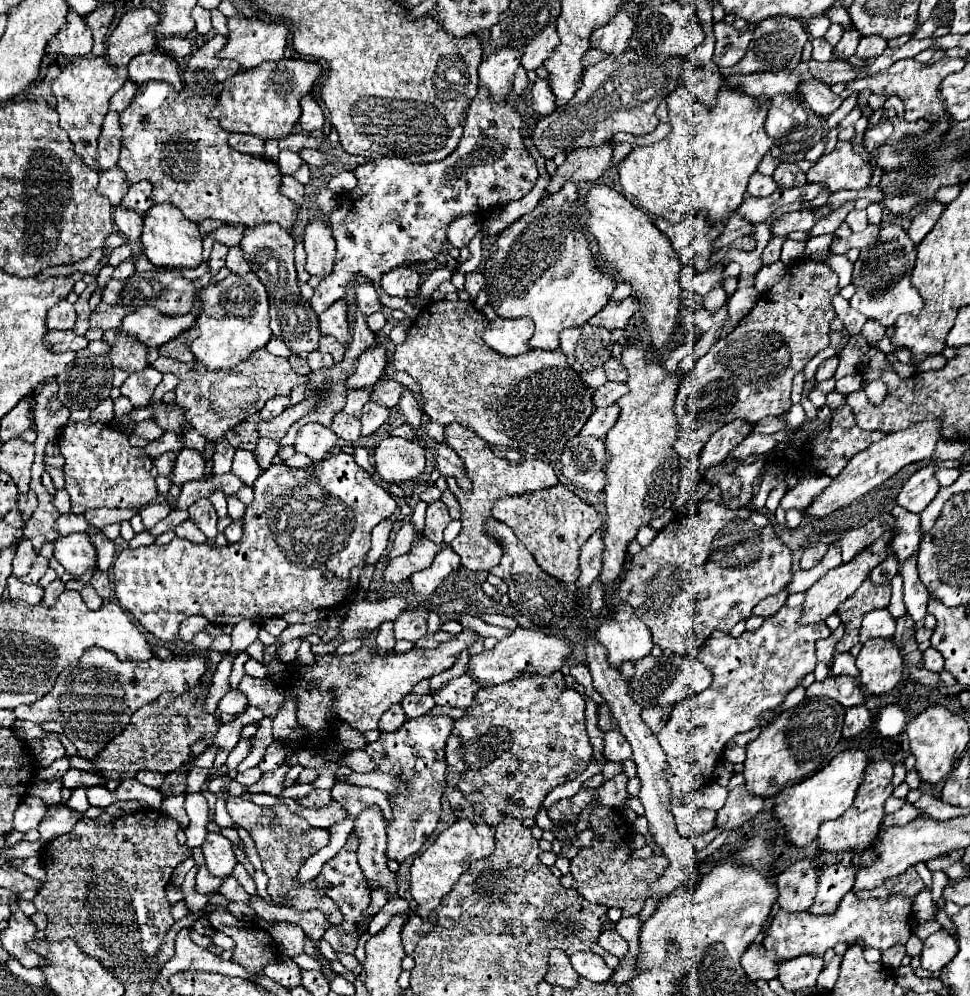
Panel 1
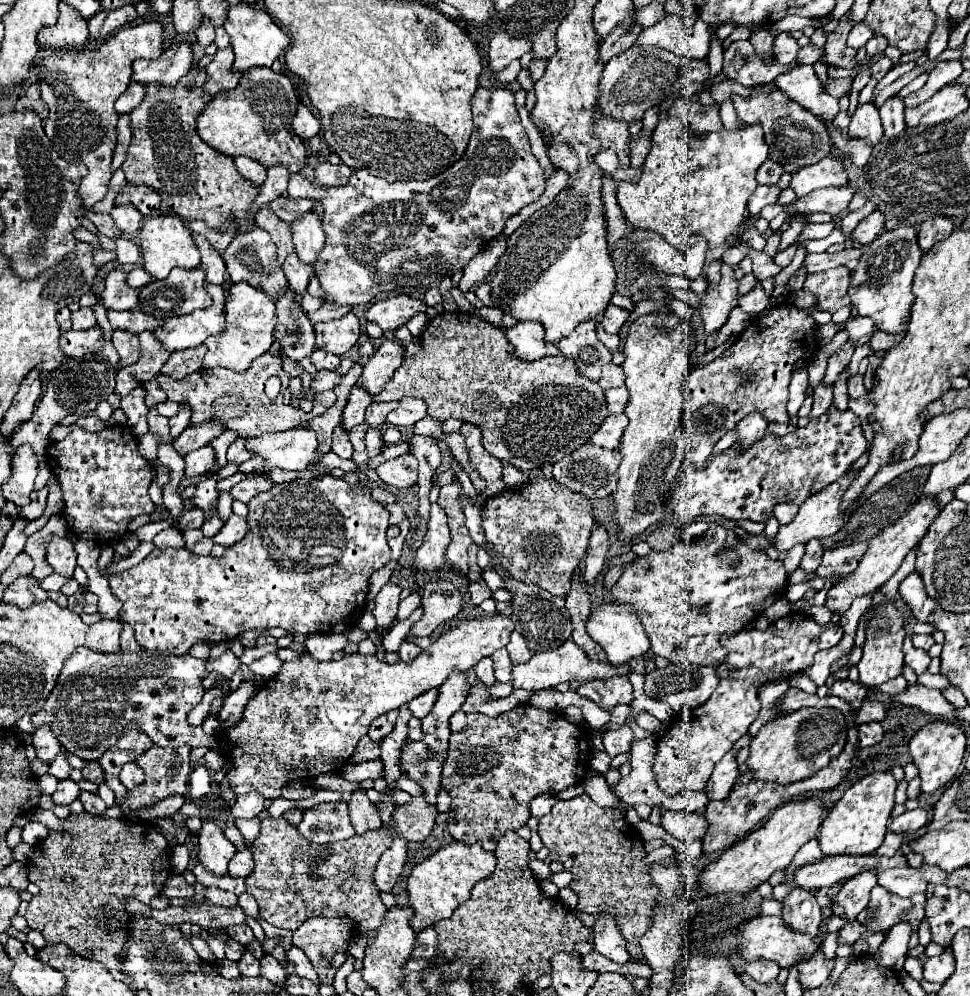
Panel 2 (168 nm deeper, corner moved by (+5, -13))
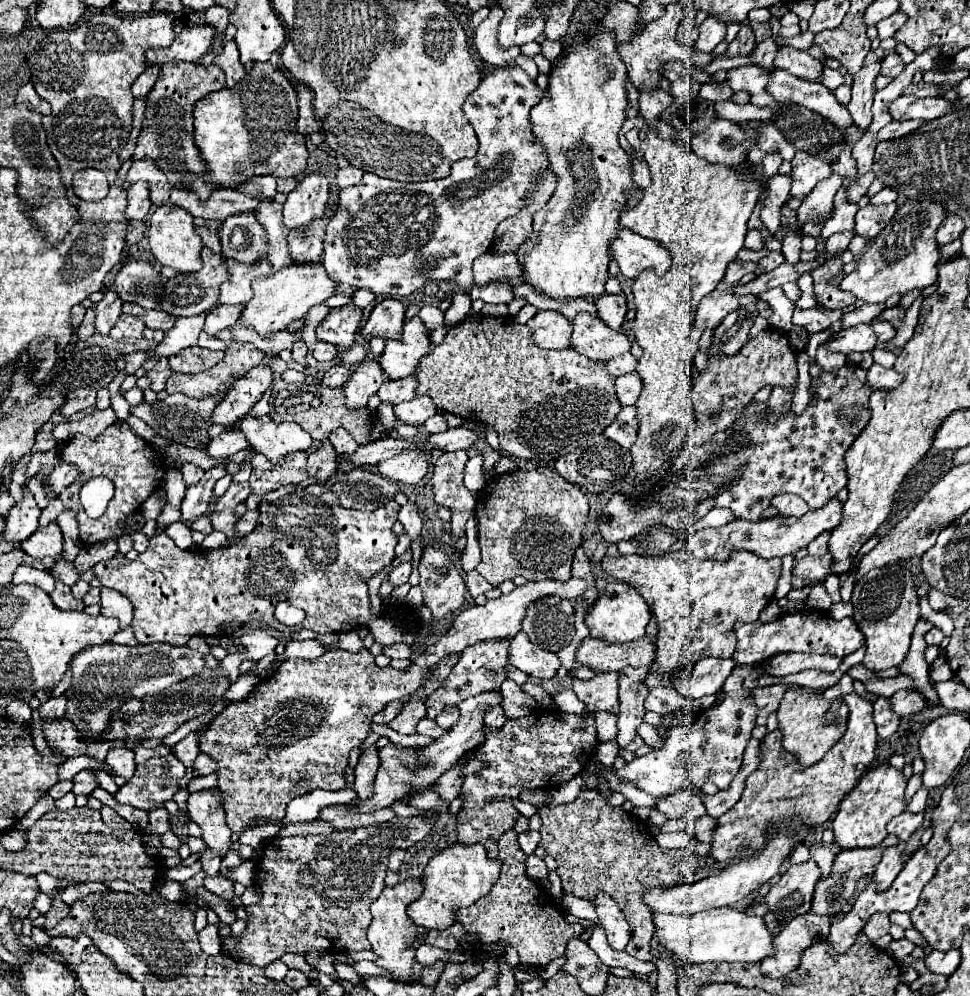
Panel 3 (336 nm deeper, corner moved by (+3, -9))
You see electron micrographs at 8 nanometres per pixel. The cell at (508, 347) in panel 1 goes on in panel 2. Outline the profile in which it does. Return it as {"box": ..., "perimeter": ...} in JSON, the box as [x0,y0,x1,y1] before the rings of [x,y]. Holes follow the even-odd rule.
{"box":[506,321,560,361],"perimeter":[[[522,321],[512,329],[506,329],[510,343],[514,345],[516,357],[536,361],[548,355],[560,355],[558,345],[546,343],[544,325],[538,321]]]}

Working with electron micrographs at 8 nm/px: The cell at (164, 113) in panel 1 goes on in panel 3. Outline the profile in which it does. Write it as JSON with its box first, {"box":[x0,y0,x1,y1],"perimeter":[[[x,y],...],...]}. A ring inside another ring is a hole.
{"box":[132,61,226,201],"perimeter":[[[178,61],[162,65],[156,87],[146,97],[142,135],[138,137],[138,145],[132,155],[132,159],[154,159],[154,163],[168,175],[168,181],[174,187],[192,191],[200,201],[210,199],[212,191],[220,187],[208,179],[210,175],[206,171],[202,153],[194,143],[194,105],[204,95],[222,87],[226,87],[224,75],[214,63],[202,65]]]}

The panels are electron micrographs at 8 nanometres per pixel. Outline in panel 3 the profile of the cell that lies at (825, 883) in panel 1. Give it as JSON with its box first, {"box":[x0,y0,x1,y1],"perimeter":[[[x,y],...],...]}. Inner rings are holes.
{"box":[870,841,906,891],"perimeter":[[[900,841],[898,847],[890,847],[884,851],[882,861],[874,869],[874,875],[870,875],[870,879],[872,879],[872,883],[876,883],[878,891],[886,891],[890,887],[890,883],[896,879],[896,875],[900,873],[900,869],[904,867],[904,859],[902,859],[904,849],[906,849],[906,845]]]}

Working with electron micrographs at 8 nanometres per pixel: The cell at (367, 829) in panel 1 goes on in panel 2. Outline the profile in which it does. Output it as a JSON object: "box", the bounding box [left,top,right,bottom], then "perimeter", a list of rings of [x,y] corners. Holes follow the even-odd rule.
{"box":[348,789,382,835],"perimeter":[[[358,789],[358,791],[352,793],[352,797],[350,797],[350,801],[348,801],[348,807],[350,807],[352,823],[354,823],[358,835],[364,833],[364,831],[382,827],[380,811],[378,811],[378,807],[366,797],[366,791],[364,791],[364,789]]]}

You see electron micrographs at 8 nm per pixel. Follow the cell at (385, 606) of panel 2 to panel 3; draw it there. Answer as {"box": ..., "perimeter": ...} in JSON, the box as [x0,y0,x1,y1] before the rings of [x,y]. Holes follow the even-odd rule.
{"box":[388,563,412,589],"perimeter":[[[400,563],[400,565],[388,575],[390,585],[392,585],[394,589],[400,587],[400,585],[404,585],[404,583],[408,581],[408,577],[410,577],[410,571],[412,571],[412,563]]]}

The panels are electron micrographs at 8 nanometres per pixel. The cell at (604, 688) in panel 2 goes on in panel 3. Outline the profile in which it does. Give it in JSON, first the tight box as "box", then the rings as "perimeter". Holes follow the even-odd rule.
{"box":[458,673,618,857],"perimeter":[[[598,673],[588,681],[574,677],[572,689],[578,695],[578,699],[584,701],[588,707],[588,713],[582,717],[566,715],[566,713],[560,713],[558,709],[538,707],[530,715],[524,715],[518,719],[508,719],[500,729],[484,727],[486,739],[484,739],[482,747],[476,747],[468,755],[464,755],[464,759],[466,759],[466,763],[462,767],[464,783],[462,783],[462,791],[460,791],[460,799],[464,801],[464,807],[458,813],[458,841],[460,843],[466,843],[466,845],[482,843],[488,851],[488,857],[496,857],[498,839],[502,837],[504,831],[512,829],[516,825],[516,819],[520,817],[520,811],[514,807],[512,801],[518,799],[518,795],[524,789],[548,789],[550,791],[584,771],[584,767],[598,743],[596,727],[594,727],[594,713],[596,711],[610,711],[614,715],[618,713],[618,673]]]}

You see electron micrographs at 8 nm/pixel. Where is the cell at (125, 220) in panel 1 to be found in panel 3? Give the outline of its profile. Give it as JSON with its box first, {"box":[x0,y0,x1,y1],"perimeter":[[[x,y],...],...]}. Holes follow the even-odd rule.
{"box":[124,181,152,219],"perimeter":[[[138,181],[128,187],[128,207],[124,211],[126,219],[144,219],[152,203],[148,199],[148,183]]]}

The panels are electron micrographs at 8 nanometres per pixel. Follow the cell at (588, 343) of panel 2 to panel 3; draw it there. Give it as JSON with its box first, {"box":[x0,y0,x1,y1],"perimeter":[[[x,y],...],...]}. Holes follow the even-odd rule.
{"box":[570,313,630,363],"perimeter":[[[588,313],[576,315],[570,343],[578,353],[596,363],[606,363],[612,357],[630,351],[630,341],[626,335],[610,329],[606,323],[602,323],[602,319],[594,319]]]}

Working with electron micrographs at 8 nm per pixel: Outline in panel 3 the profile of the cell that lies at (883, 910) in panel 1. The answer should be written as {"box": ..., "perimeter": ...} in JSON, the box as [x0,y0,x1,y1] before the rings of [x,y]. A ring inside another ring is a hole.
{"box":[654,907,774,963],"perimeter":[[[734,907],[710,909],[694,915],[666,915],[654,913],[654,927],[658,941],[678,955],[684,963],[720,963],[720,961],[738,961],[754,963],[774,955],[774,937],[766,929],[762,917],[738,911]]]}

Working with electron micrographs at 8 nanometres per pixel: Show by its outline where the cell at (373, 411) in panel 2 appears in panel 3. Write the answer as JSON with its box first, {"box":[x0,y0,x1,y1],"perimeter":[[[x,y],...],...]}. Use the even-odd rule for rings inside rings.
{"box":[378,375,416,405],"perimeter":[[[410,375],[410,377],[404,377],[404,379],[398,379],[398,381],[386,381],[380,391],[378,391],[378,397],[380,401],[384,403],[392,403],[392,405],[398,405],[402,401],[408,401],[416,395],[416,379]]]}

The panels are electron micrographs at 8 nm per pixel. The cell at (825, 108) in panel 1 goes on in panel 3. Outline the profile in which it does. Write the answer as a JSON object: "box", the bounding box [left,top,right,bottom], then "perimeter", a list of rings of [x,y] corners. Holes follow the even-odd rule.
{"box":[774,47,822,81],"perimeter":[[[780,47],[776,59],[774,59],[776,69],[784,69],[790,75],[796,75],[806,81],[818,81],[822,75],[822,61],[812,59],[808,53],[798,51],[794,47]]]}

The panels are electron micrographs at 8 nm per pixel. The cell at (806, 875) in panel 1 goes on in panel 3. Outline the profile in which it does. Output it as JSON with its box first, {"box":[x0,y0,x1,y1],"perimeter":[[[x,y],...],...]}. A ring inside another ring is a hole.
{"box":[760,911,830,979],"perimeter":[[[808,911],[806,915],[794,917],[780,933],[780,943],[776,943],[776,953],[760,961],[760,969],[770,979],[780,979],[794,971],[800,963],[802,951],[810,945],[824,941],[828,937],[830,917],[816,915]]]}

